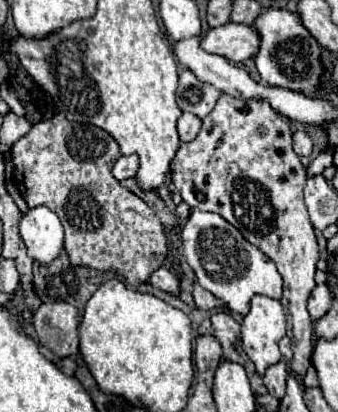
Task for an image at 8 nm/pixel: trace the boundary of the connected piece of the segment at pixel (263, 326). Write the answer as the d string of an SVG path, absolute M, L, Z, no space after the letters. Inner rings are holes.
M256 295L252 299L250 313L242 321L242 347L244 347L244 353L250 357L250 361L254 363L260 377L264 377L264 373L270 365L276 365L282 361L278 341L284 335L286 335L286 315L284 315L280 301L264 297L264 295Z

